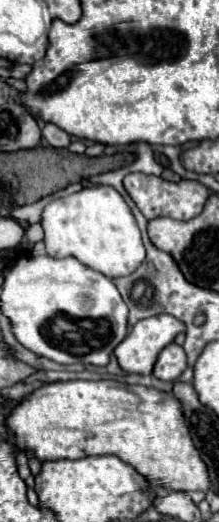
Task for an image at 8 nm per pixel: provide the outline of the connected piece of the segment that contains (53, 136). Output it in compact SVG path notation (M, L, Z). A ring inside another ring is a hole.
M47 123L42 129L42 136L54 148L68 148L71 143L71 136L52 123Z

